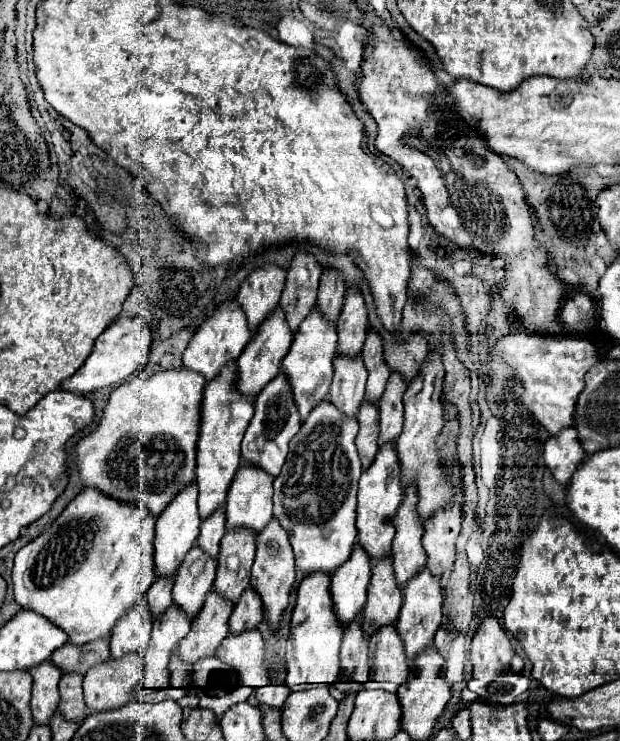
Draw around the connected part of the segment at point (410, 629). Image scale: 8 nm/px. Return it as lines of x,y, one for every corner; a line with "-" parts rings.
423,569
417,577
413,577
403,587
403,607
401,607
401,615
395,623
395,629
405,643
405,653
407,653
409,661
413,661
421,651
425,651
433,643
433,637
443,623
441,605
443,605
443,595
439,589
439,579
437,577
433,579
433,575
427,569

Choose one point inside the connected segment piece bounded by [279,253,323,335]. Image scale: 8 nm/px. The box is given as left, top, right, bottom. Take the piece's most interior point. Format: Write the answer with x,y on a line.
300,293

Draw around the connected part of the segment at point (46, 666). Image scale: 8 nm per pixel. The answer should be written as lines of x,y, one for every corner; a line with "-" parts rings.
47,661
33,667
33,671
29,673
33,675
33,699
31,699
33,721
37,725
47,725
59,705
61,671
51,661

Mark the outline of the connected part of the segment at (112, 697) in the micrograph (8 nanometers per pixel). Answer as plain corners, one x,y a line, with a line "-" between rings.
131,653
131,655
125,655
125,659
121,657
117,661
109,659
107,663
91,667
83,679
85,703
89,711
113,711
129,703
137,685
143,681
143,669
145,669
145,659
141,653

